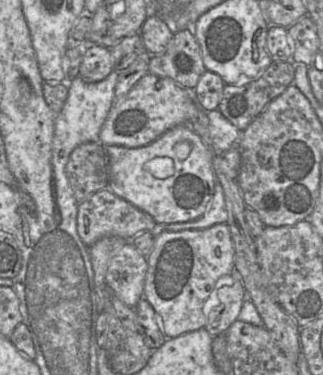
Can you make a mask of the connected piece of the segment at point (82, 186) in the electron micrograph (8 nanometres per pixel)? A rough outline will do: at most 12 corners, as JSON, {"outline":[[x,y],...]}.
{"outline":[[100,142],[70,154],[65,173],[78,203],[108,188]]}

